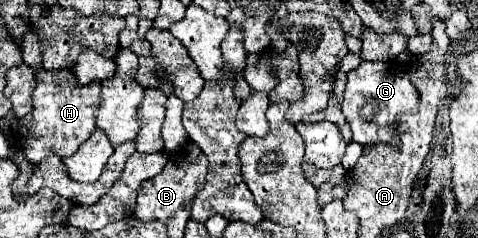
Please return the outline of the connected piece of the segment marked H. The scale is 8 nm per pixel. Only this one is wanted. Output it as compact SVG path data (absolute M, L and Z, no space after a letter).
M55 69L37 73L37 87L33 93L33 111L19 119L19 133L25 139L25 157L41 163L47 155L71 157L95 131L95 111L101 103L101 83L77 87L75 75L69 69Z

